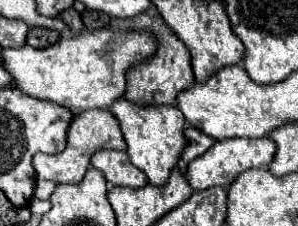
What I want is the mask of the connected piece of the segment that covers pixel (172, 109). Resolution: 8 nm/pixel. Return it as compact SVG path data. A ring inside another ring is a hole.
M119 98L111 108L113 116L121 124L121 132L127 140L127 154L131 162L145 172L149 178L149 184L153 186L165 186L169 180L171 170L177 166L177 160L185 148L185 116L177 106L167 106L167 108L135 108L131 106L129 100Z

